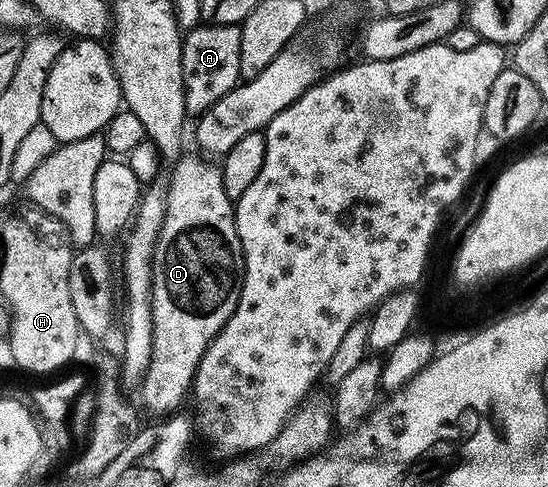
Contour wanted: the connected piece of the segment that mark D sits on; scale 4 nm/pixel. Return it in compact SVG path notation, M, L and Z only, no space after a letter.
M198 154L186 155L174 164L176 167L171 173L171 183L166 184L167 208L155 246L151 286L153 353L147 378L141 384L141 392L143 391L143 399L147 402L148 409L156 411L163 415L162 417L178 412L175 410L186 399L188 402L201 357L213 337L223 328L225 321L233 317L233 309L237 309L243 284L243 250L237 237L235 205L225 193L222 170L216 164L214 167L210 158L200 157Z

